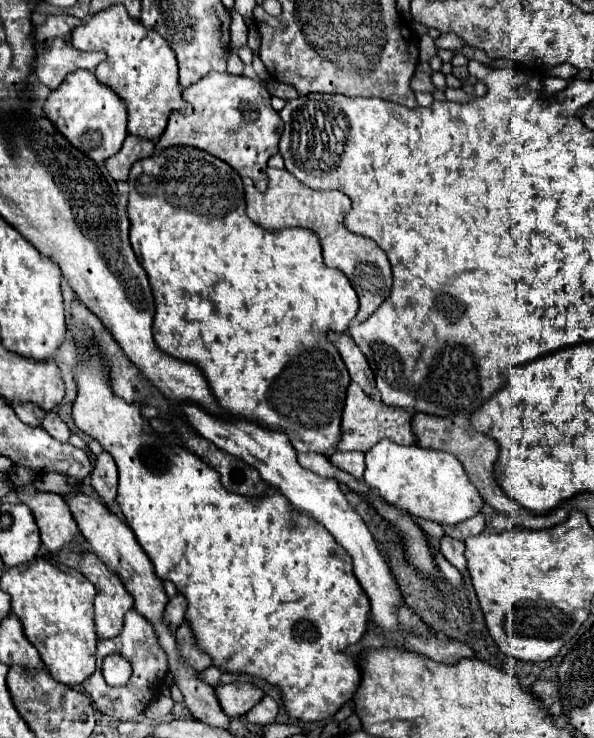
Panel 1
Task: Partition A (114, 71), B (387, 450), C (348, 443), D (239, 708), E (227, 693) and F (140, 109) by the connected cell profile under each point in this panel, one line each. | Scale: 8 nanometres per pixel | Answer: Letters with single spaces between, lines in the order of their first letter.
A F
B
C
D E

